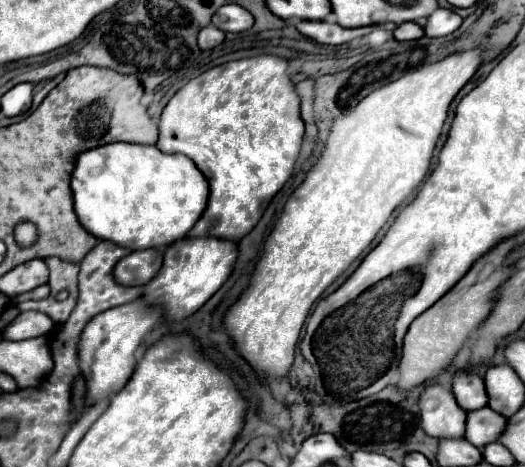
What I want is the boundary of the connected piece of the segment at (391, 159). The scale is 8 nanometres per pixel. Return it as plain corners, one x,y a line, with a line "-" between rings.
472,49
464,53
454,53
434,65
420,65
418,69
410,69
404,77
370,93
352,111
334,121
324,155
308,173
306,181
286,201
278,223
266,239
264,255
258,261
248,291
236,301
226,317
230,335
244,351
242,357
254,369
270,373
274,377
282,377
288,373
294,361
294,349
300,337
300,329
312,305
372,243
392,211
416,187
420,187
430,169
434,147
442,133
448,107
454,95
472,79
482,59
482,49

